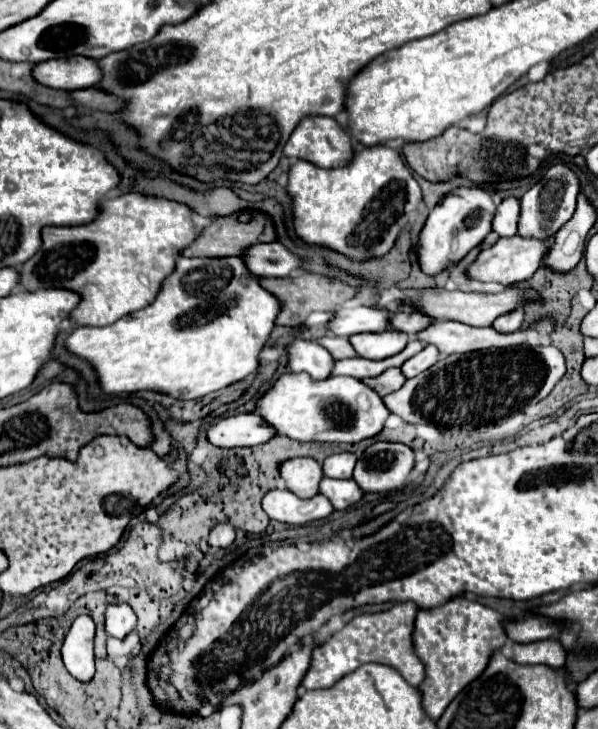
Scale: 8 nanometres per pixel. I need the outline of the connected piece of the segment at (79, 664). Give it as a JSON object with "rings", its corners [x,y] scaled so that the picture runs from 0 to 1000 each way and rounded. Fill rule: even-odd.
{"rings":[[[151,846],[124,849],[104,885],[104,907],[124,931],[144,937],[157,929],[157,852]]]}

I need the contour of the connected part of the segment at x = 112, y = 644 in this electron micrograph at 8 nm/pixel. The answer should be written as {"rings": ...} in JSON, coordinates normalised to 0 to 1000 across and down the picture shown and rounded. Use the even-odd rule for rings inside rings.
{"rings":[[[221,866],[211,877],[181,874],[181,877],[177,877],[177,888],[181,888],[181,896],[184,896],[184,898],[217,898],[227,888],[234,888],[231,866]]]}

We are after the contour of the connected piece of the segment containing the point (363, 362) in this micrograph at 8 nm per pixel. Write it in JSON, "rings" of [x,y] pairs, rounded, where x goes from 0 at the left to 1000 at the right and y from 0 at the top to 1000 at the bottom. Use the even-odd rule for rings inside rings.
{"rings":[[[686,465],[682,473],[656,490],[645,490],[639,495],[619,495],[619,492],[605,492],[605,490],[592,490],[592,492],[572,492],[559,498],[559,506],[552,514],[582,514],[582,517],[595,517],[595,520],[609,520],[609,517],[629,517],[632,512],[652,506],[652,503],[669,503],[679,492],[686,492],[689,487],[696,487],[709,473],[699,473],[699,468]]]}

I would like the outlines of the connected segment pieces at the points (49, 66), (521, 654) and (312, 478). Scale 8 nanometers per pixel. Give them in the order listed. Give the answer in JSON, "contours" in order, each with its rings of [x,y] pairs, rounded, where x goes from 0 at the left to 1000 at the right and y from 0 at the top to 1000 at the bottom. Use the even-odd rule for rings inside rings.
{"contours":[[[[104,78],[57,89],[54,106],[60,114],[84,122],[144,122],[164,111],[164,84],[147,78]]],[[[910,877],[893,882],[860,882],[860,904],[870,912],[916,912],[916,915],[940,915],[946,907],[943,888],[933,877]]],[[[495,627],[465,638],[468,654],[478,671],[502,684],[518,684],[532,679],[532,663],[538,657],[538,638],[522,627]]]]}

